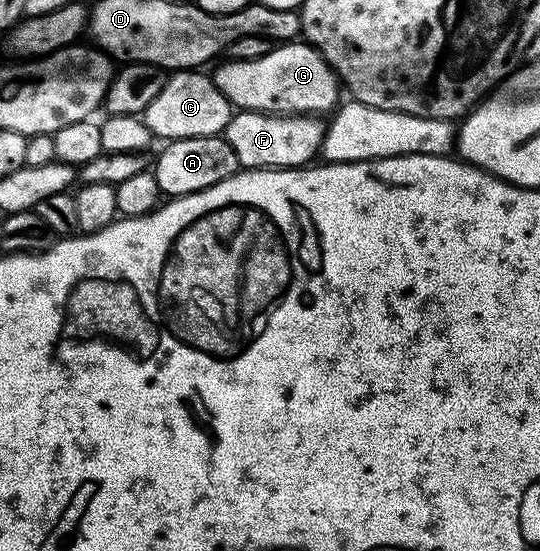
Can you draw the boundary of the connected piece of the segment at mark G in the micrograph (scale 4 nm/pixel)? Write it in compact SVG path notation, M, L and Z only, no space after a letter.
M303 40L285 42L288 42L285 46L273 45L270 53L258 56L258 60L224 60L216 71L211 71L213 84L226 95L233 107L244 112L316 116L321 113L319 110L331 111L337 105L338 79L328 61Z

